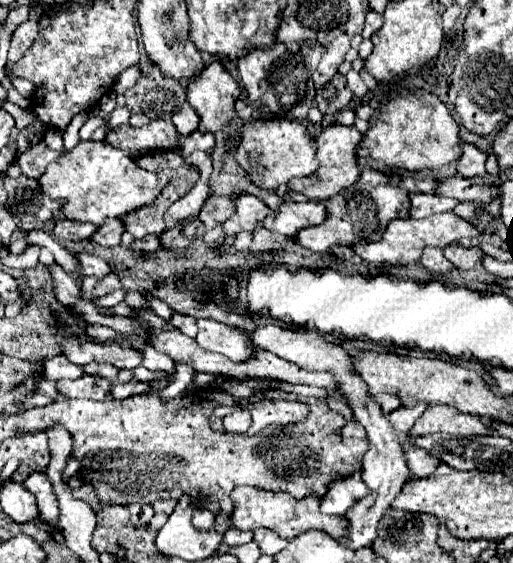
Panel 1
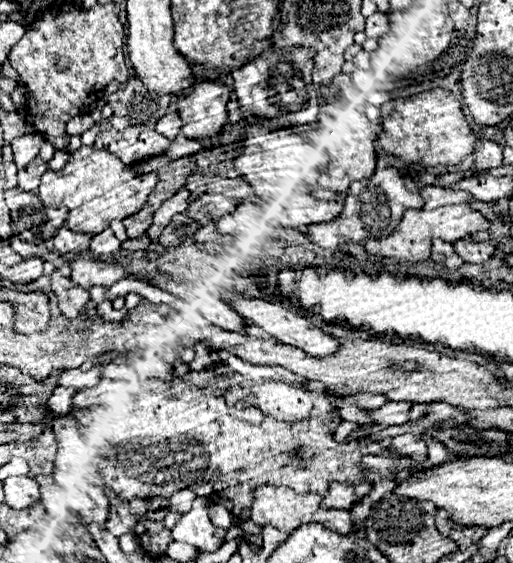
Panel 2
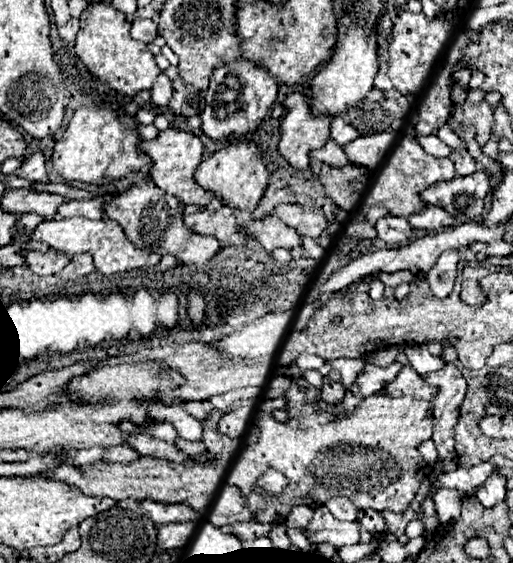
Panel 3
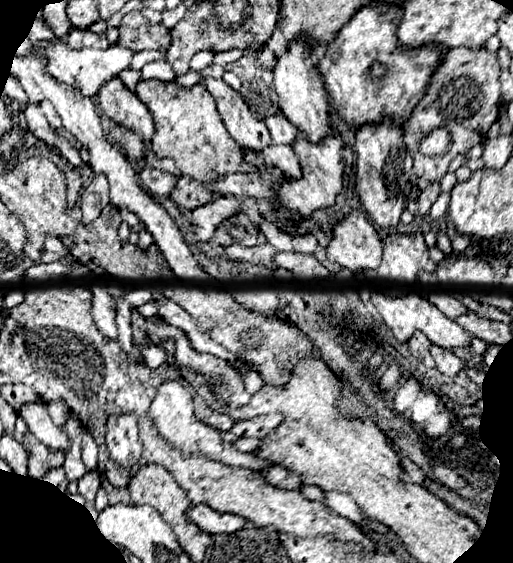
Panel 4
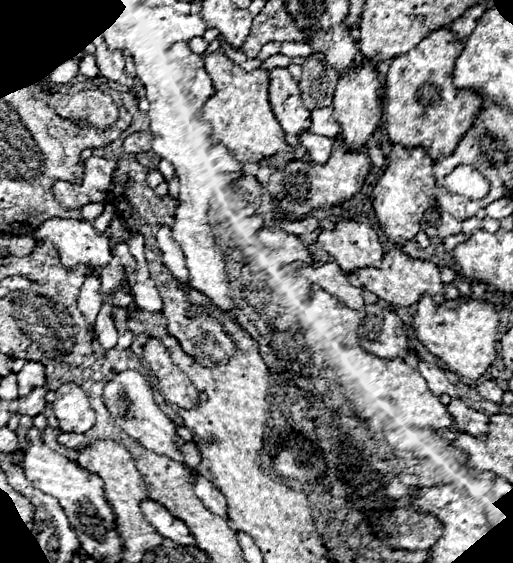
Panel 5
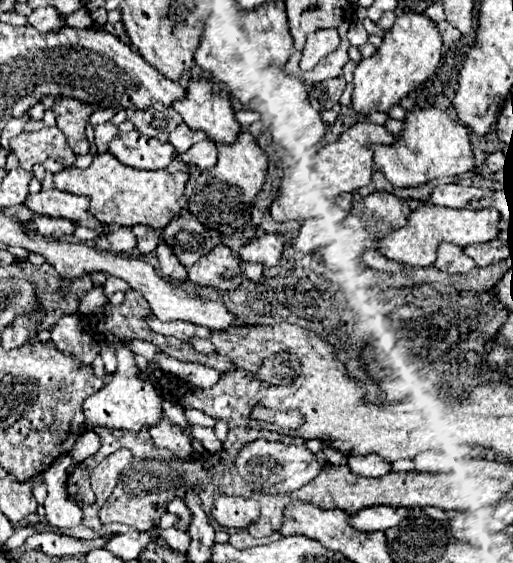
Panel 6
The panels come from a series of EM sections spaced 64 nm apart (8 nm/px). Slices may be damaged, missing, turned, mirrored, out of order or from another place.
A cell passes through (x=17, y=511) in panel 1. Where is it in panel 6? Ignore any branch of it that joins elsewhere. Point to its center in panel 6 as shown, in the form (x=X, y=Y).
(x=16, y=500)

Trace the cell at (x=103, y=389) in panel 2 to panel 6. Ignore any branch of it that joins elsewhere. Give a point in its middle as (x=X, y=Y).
(x=126, y=403)

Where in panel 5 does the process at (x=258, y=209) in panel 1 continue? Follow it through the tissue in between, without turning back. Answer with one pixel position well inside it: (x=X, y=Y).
(x=287, y=249)

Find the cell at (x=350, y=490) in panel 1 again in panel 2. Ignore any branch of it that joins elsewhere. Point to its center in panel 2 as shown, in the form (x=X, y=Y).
(x=347, y=497)

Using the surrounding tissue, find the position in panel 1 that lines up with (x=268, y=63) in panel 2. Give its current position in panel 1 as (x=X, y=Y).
(x=274, y=63)

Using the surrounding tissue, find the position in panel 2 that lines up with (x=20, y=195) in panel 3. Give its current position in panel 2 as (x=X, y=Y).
(x=507, y=183)

